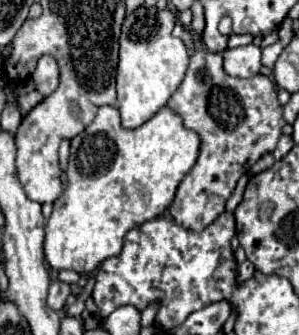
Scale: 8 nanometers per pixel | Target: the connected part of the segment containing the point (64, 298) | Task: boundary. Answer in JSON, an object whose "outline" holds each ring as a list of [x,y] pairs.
{"outline":[[[54,280],[50,284],[50,290],[48,290],[48,306],[56,312],[64,310],[66,304],[70,300],[70,284],[66,282],[60,282],[60,280]]]}

